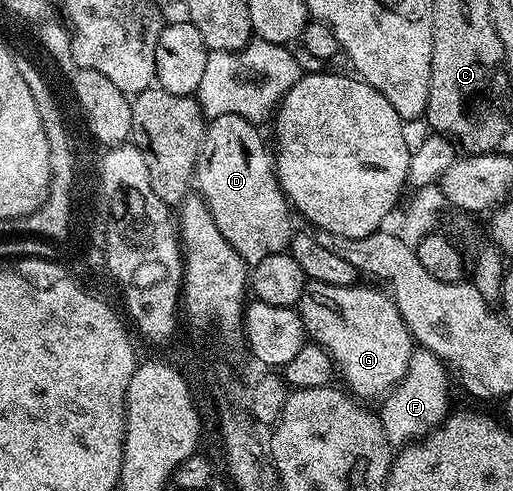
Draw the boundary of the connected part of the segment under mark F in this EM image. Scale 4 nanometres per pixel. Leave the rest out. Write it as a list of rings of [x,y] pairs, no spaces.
[[[417,348],[413,350],[406,375],[396,388],[387,394],[378,411],[380,424],[391,446],[402,447],[432,432],[444,421],[450,411],[449,370],[443,361],[430,351]]]

